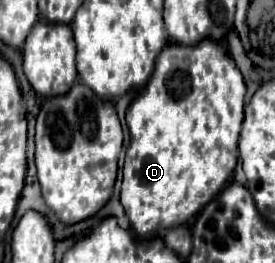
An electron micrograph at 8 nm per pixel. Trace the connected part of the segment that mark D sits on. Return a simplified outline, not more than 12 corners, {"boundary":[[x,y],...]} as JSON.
{"boundary":[[170,44],[126,112],[138,236],[232,180],[246,86],[220,44]]}

